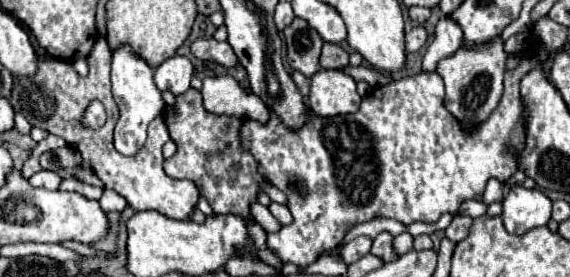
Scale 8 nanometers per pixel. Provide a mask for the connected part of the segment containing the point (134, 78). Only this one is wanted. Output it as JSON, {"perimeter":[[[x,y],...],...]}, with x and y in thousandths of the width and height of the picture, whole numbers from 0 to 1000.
{"perimeter":[[[212,159],[198,181],[195,224],[195,296],[198,296],[198,354],[209,375],[212,426],[202,455],[202,542],[216,563],[237,563],[258,498],[258,448],[289,404],[289,368],[282,332],[268,303],[268,245],[230,181],[226,159]]]}

